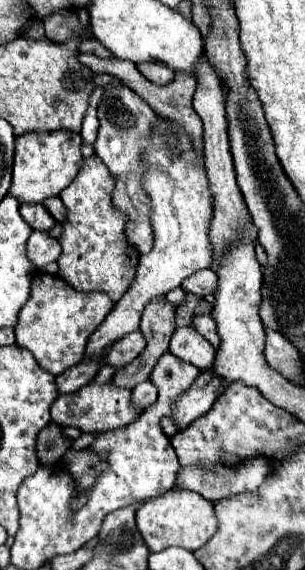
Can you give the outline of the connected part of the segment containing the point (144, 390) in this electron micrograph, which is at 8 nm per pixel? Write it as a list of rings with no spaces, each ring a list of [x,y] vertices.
[[[147,380],[139,386],[135,386],[131,390],[131,396],[133,396],[133,402],[135,402],[135,408],[139,412],[143,412],[147,406],[151,406],[155,400],[157,400],[157,388]]]

